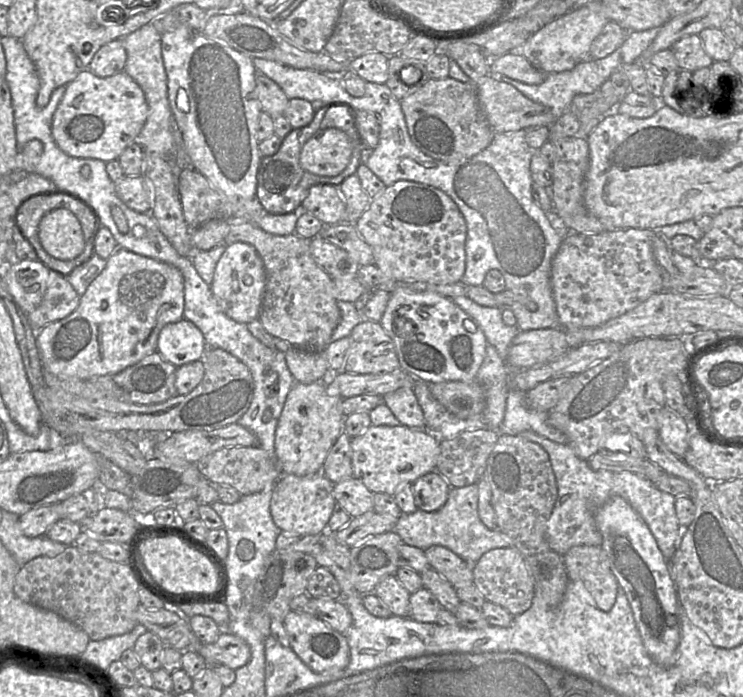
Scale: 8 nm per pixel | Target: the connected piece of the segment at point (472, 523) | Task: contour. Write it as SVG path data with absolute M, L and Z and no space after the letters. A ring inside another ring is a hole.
M476 484L464 487L452 487L446 504L438 511L425 512L417 510L412 513L402 513L394 527L394 532L402 539L403 544L420 549L427 549L431 546L442 546L451 549L459 554L467 564L475 565L480 558L488 551L497 548L515 548L513 540L499 529L488 528L479 518L478 514L478 488Z

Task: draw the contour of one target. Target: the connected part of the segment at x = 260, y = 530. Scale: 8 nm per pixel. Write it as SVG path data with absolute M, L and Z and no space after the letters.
M266 486L261 492L243 495L234 504L213 502L208 504L222 519L228 537L228 554L225 558L229 586L224 604L229 610L233 630L238 633L241 626L250 626L250 612L257 579L266 559L276 550L277 537L282 533L274 523L270 512L273 486Z

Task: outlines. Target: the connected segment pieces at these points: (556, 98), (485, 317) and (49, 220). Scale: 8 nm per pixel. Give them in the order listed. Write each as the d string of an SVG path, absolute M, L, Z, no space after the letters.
M619 48L605 58L586 58L579 62L571 70L558 73L545 73L546 79L539 85L527 84L518 80L514 80L504 74L497 72L491 72L491 76L498 81L502 81L514 86L529 99L549 108L555 117L558 118L566 111L571 110L571 103L576 95L590 94L595 92L621 65L624 64L622 64L622 57Z
M465 296L452 299L477 323L488 345L495 347L498 354L506 360L508 349L520 330L503 321L502 308L483 306Z
M65 208L47 213L41 219L38 235L44 250L64 261L75 260L86 246L80 220L72 211Z

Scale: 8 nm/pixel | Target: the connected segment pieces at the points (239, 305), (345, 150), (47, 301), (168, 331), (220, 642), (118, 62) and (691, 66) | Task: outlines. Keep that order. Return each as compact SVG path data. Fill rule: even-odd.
M247 242L230 244L217 263L210 286L221 309L229 318L243 324L257 320L266 287L266 270L255 247Z
M319 129L303 146L300 166L315 175L333 177L350 163L353 150L349 136L341 129Z
M53 273L40 305L28 315L33 328L39 331L66 318L78 308L80 298L66 276Z
M186 319L167 324L158 337L157 353L176 367L202 360L208 349L201 330Z
M222 632L214 643L203 644L197 652L209 665L223 665L233 670L246 665L251 657L247 642L228 632Z
M122 39L113 40L98 49L89 69L99 77L109 77L124 71L127 51Z
M698 34L678 40L671 48L680 69L694 72L710 67L714 60L706 53Z

